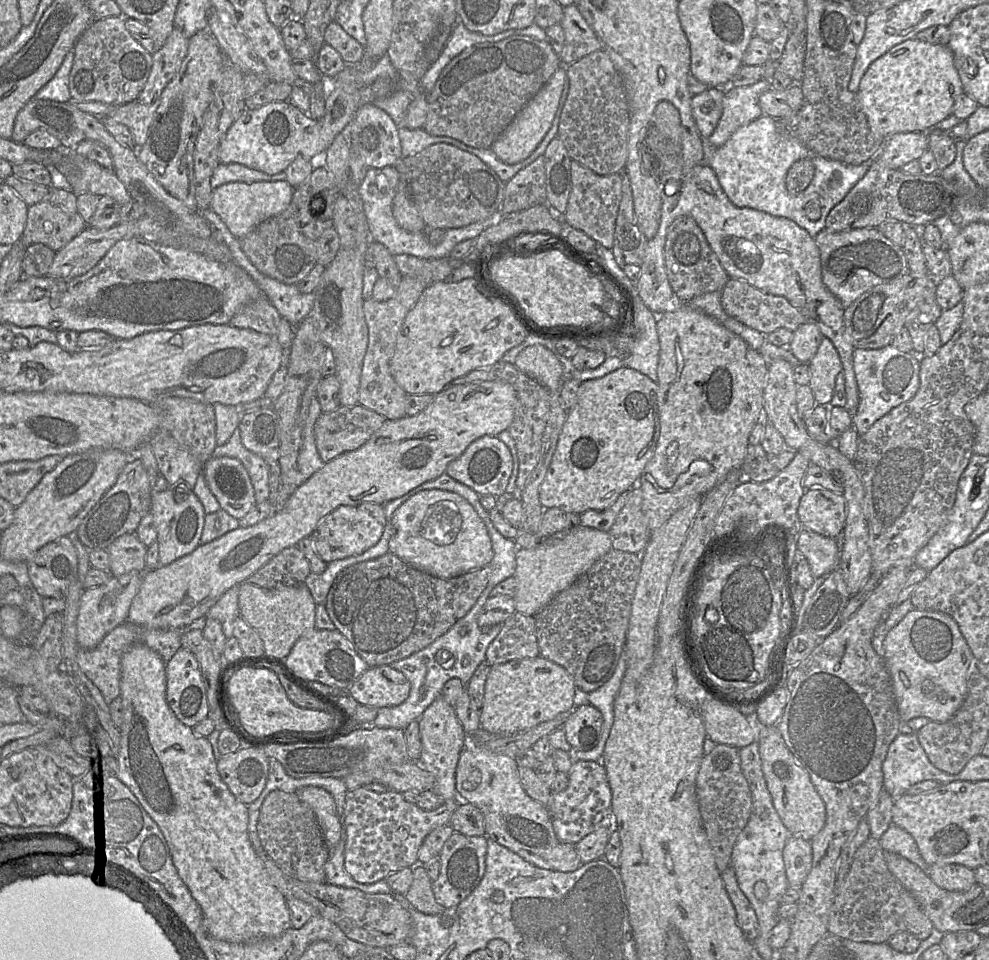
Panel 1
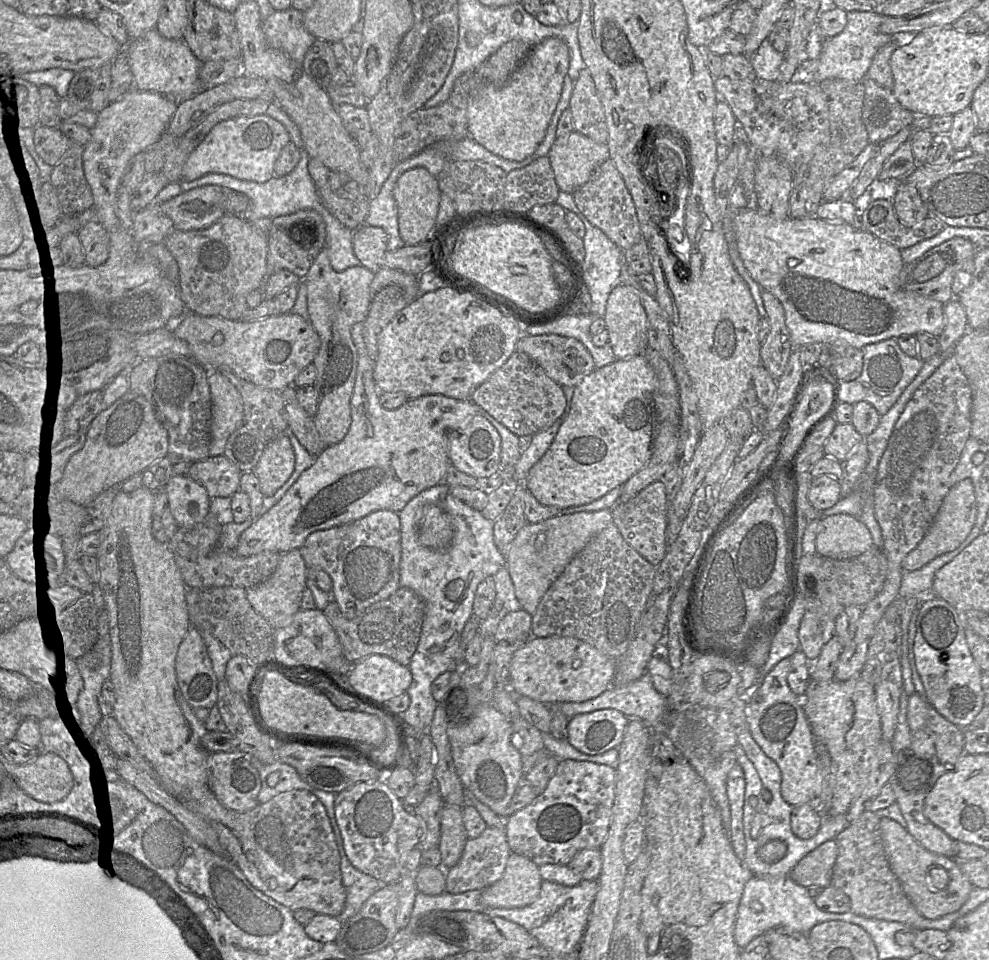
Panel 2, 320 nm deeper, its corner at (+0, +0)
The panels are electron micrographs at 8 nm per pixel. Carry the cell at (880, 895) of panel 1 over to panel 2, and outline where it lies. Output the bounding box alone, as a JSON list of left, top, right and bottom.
[831,811,925,931]

